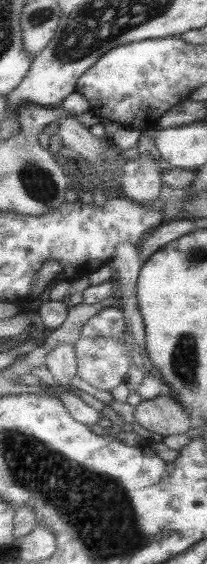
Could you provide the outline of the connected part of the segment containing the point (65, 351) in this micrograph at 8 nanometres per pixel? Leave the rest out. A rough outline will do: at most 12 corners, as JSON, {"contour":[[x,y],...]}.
{"contour":[[56,345],[43,361],[60,387],[74,388],[74,347]]}

